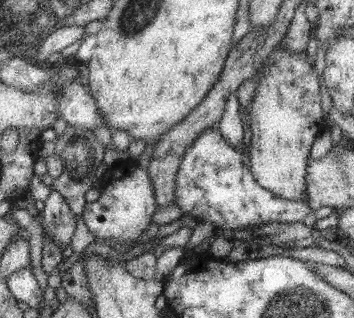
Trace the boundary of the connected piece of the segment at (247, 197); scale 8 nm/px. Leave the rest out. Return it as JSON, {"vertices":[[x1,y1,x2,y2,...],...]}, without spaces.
{"vertices":[[207,129,199,138,196,138,185,151,175,179,174,202,183,214,192,214,198,223,209,222,215,226,215,230,221,228,221,230,233,232,244,230,243,226,258,226,259,222,268,220,285,223,301,222,307,214,315,211,306,201,287,200,277,196,263,185,257,184,256,178,253,178,252,169,247,168,241,158,241,153,221,136,219,129]]}

